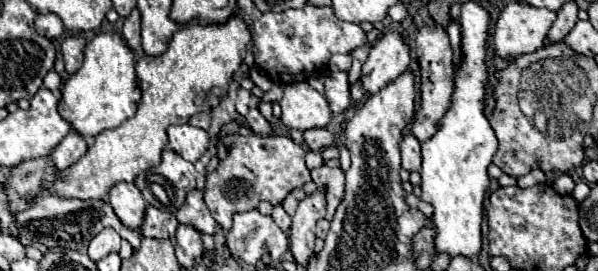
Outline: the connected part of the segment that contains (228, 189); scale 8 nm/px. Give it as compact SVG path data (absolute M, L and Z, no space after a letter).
M228 121L220 129L220 143L228 147L228 155L220 161L216 171L206 175L204 201L216 223L226 231L232 225L234 213L252 211L260 201L278 205L292 189L302 187L306 181L310 181L310 171L304 159L306 152L290 137L242 137L238 133L238 123Z

